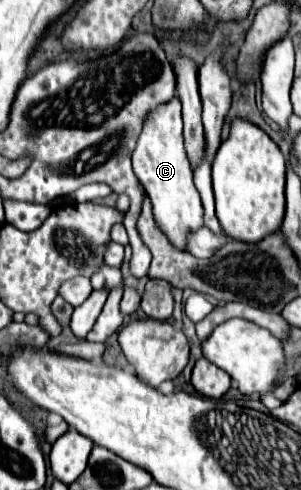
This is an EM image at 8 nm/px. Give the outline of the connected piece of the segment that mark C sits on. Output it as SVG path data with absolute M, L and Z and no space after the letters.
M172 98L170 102L156 106L142 126L142 134L138 136L136 148L132 152L132 166L134 174L144 186L146 194L152 200L154 218L162 232L170 238L170 242L184 250L186 234L200 228L202 222L202 202L200 194L192 182L192 166L188 154L184 150L184 136L182 136L182 114L180 114L180 100Z

